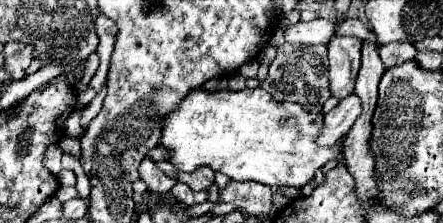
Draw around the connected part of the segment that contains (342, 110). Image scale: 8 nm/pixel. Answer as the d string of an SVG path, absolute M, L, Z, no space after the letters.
M353 92L347 98L343 98L331 112L325 114L325 128L319 134L317 142L321 146L333 146L349 132L359 114L361 114L361 102L359 96Z

